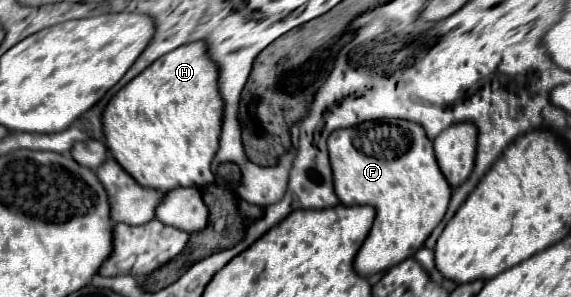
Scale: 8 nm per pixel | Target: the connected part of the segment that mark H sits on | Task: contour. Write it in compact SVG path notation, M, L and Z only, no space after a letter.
M204 42L184 44L154 64L150 64L142 74L128 82L102 112L102 134L104 144L120 168L140 182L144 188L160 190L162 194L182 188L182 186L206 186L214 182L210 162L218 150L222 102L218 94L218 68L208 58Z

